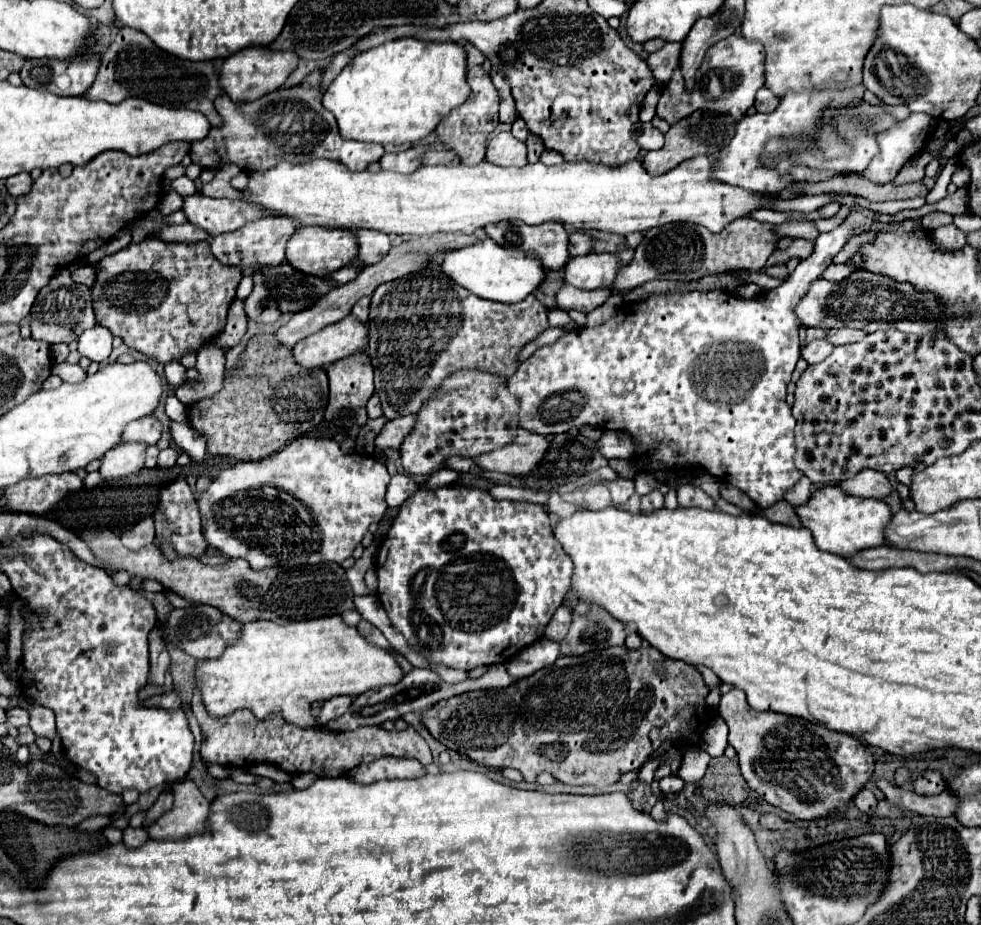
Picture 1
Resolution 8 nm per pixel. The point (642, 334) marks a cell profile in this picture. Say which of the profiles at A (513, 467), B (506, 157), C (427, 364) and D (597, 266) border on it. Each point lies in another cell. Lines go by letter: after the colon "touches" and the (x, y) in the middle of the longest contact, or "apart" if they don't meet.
A: touches (535, 432)
B: apart
C: touches (516, 370)
D: apart

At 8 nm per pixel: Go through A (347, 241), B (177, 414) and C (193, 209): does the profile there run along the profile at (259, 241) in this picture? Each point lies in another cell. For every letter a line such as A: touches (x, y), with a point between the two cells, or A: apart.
A: touches (286, 243)
B: apart
C: touches (242, 225)

